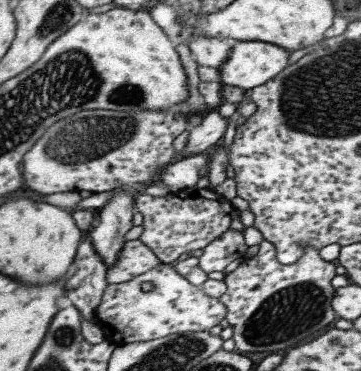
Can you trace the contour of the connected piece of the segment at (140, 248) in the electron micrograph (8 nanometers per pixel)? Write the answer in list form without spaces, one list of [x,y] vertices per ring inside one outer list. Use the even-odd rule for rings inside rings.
[[[140,239],[124,242],[117,260],[105,272],[106,284],[118,284],[130,281],[134,277],[148,272],[159,265],[159,259],[151,249],[140,241]]]

